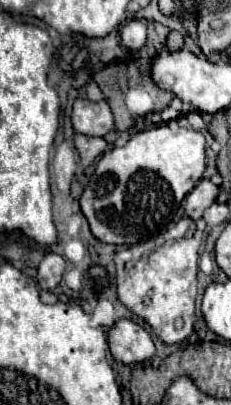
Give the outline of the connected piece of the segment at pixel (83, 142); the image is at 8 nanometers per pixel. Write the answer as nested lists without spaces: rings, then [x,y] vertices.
[[[75,134],[75,148],[81,156],[81,164],[83,166],[91,166],[95,162],[95,158],[107,148],[107,142],[103,138],[93,138],[93,136],[85,136],[85,134]]]

